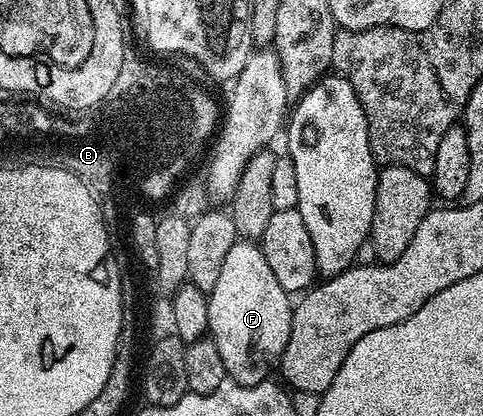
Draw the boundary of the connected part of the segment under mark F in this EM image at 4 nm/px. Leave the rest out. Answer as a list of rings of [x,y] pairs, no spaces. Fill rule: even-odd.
[[[238,239],[231,251],[227,251],[227,259],[223,259],[223,268],[219,270],[219,280],[207,296],[208,336],[215,347],[219,347],[228,380],[241,385],[258,385],[266,380],[269,372],[278,368],[287,347],[293,305],[290,294],[279,287],[271,267],[267,267],[260,244],[249,239]]]

